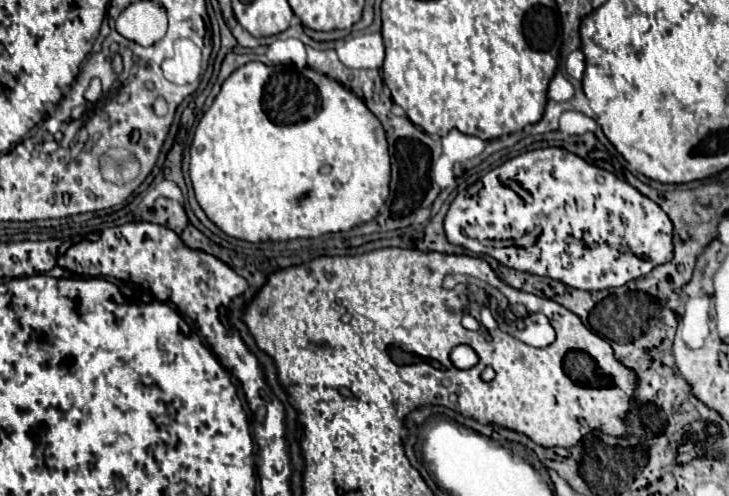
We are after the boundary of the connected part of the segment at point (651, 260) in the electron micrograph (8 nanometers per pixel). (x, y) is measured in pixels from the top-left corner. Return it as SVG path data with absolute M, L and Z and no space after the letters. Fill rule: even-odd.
M563 148L527 152L485 174L483 188L475 196L467 198L457 194L445 214L445 236L451 244L463 246L475 254L489 254L507 268L547 276L587 292L617 288L647 276L653 268L667 264L673 256L671 220L653 200L643 196L625 180L619 180L615 174L585 162ZM507 178L517 180L533 196L535 204L521 200L521 196L503 182Z

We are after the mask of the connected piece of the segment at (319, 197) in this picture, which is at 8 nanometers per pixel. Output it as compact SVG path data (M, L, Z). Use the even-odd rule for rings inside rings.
M249 62L241 68L237 68L223 82L219 96L215 98L211 108L199 120L195 138L191 144L189 174L191 174L195 198L197 198L199 206L205 210L207 218L213 224L217 224L227 236L257 244L257 242L267 242L267 240L289 242L295 238L319 238L319 236L331 234L331 232L347 232L359 224L373 220L387 200L391 168L389 168L389 152L387 152L387 140L385 140L383 126L371 114L371 110L363 104L363 100L359 100L353 92L349 92L339 82L335 82L335 80L327 78L325 74L319 74L311 68L297 70L297 68L289 68L289 66L267 66L263 62Z

